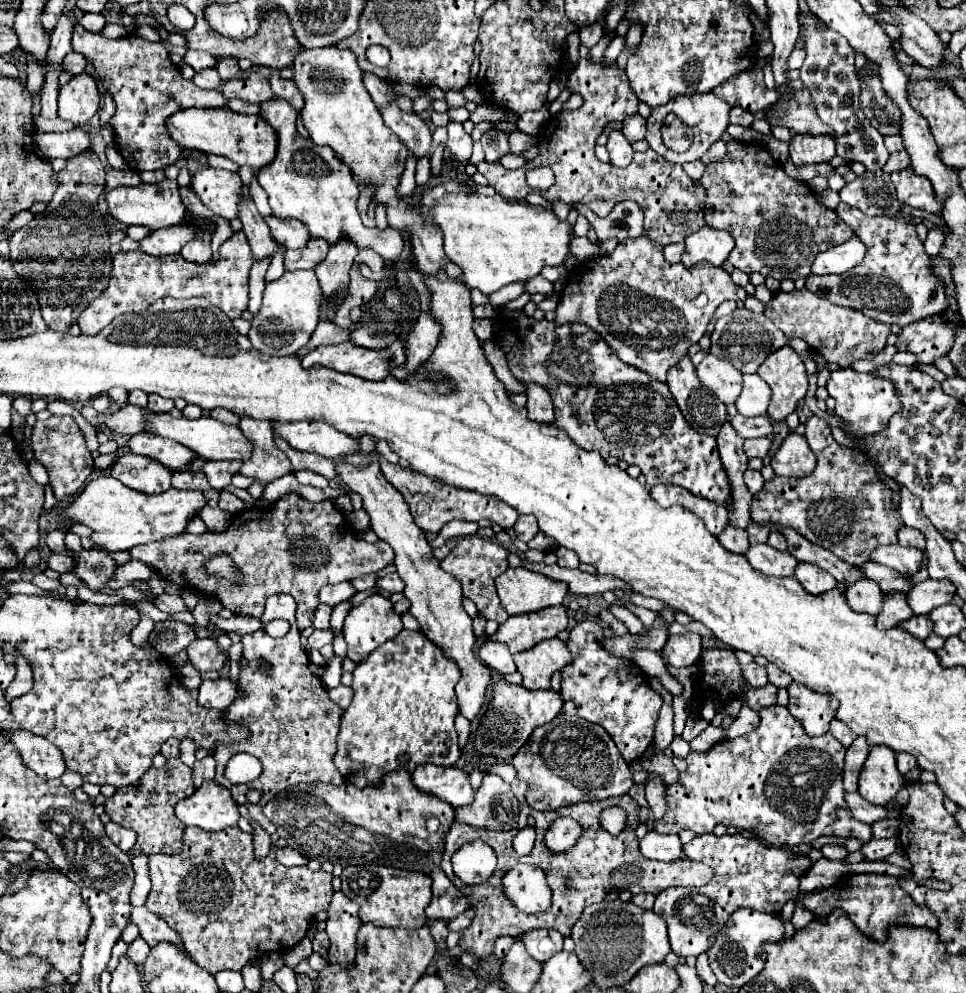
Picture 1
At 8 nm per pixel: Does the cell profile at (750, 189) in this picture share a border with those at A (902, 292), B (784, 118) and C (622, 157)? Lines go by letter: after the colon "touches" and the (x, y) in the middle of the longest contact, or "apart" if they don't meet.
A: touches (844, 222)
B: apart
C: apart

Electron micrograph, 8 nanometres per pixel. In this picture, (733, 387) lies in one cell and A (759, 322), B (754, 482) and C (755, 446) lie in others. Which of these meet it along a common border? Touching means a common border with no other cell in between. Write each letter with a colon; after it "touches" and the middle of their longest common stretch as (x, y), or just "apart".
A: touches (729, 361)
B: apart
C: apart

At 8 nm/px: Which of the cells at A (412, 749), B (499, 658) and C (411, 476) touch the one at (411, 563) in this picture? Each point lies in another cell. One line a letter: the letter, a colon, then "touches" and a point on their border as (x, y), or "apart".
A: touches (447, 659)
B: touches (482, 661)
C: touches (403, 497)

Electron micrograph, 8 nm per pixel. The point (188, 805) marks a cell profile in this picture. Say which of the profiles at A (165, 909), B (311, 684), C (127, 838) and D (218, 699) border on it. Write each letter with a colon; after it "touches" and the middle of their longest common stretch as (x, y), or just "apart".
A: touches (211, 831)
B: touches (228, 790)
C: apart
D: apart

